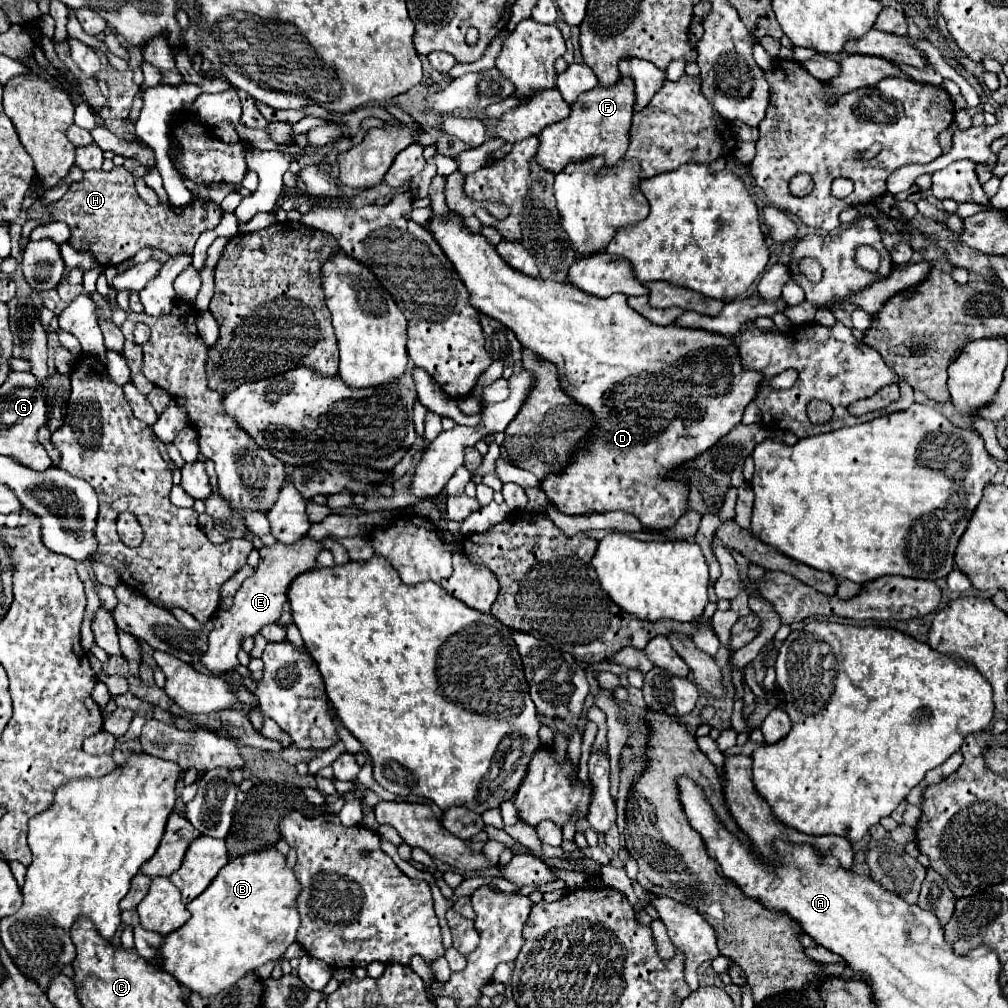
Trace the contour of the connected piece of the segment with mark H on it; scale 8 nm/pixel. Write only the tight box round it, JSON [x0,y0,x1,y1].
[28,167,224,265]

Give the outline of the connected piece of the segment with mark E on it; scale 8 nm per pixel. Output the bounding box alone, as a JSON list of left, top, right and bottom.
[202,537,322,673]

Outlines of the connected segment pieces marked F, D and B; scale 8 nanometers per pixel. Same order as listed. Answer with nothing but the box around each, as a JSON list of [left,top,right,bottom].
[[536,77,634,173],[426,213,762,531],[160,849,300,997]]

